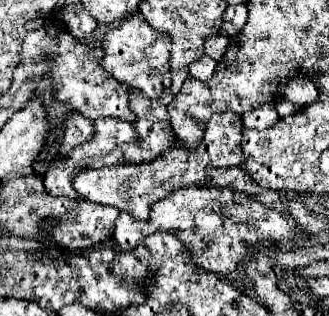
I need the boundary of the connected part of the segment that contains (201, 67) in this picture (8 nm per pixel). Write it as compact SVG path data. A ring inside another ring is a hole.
M202 55L192 65L188 65L188 75L198 81L208 81L214 73L214 67L216 67L216 61L210 61L206 55Z

